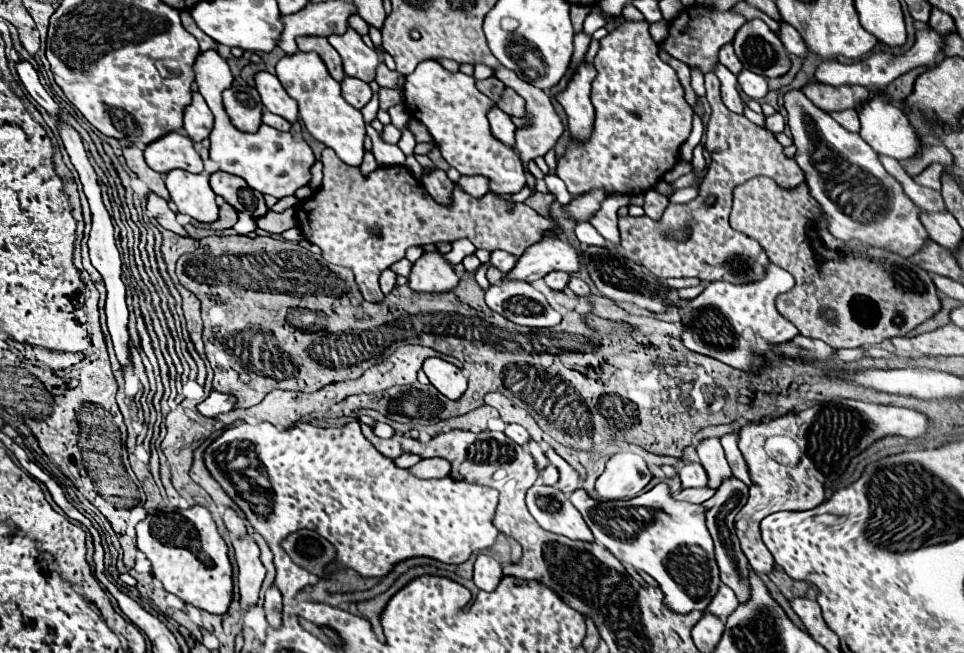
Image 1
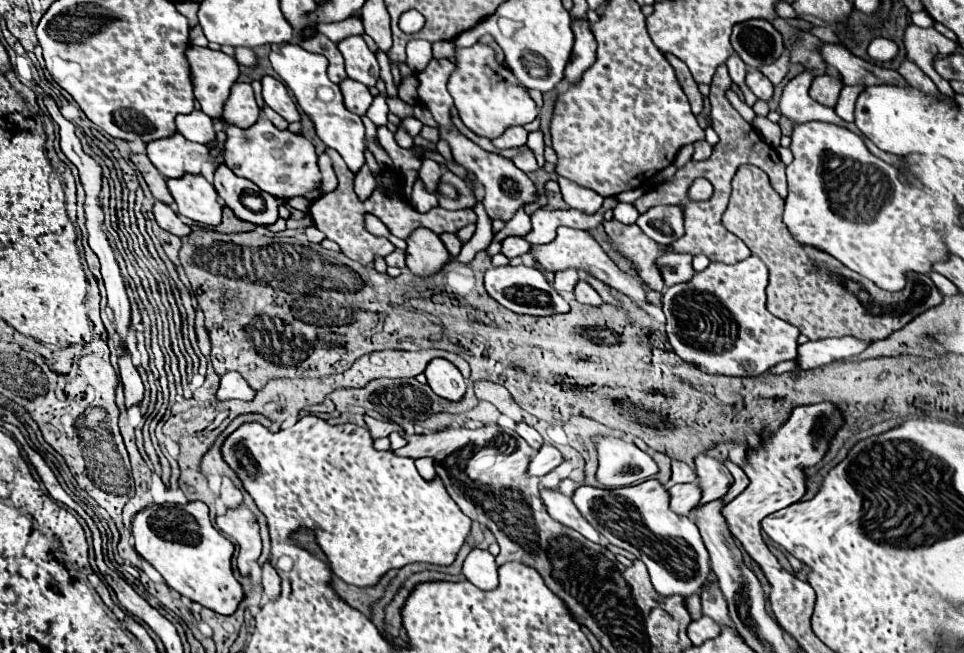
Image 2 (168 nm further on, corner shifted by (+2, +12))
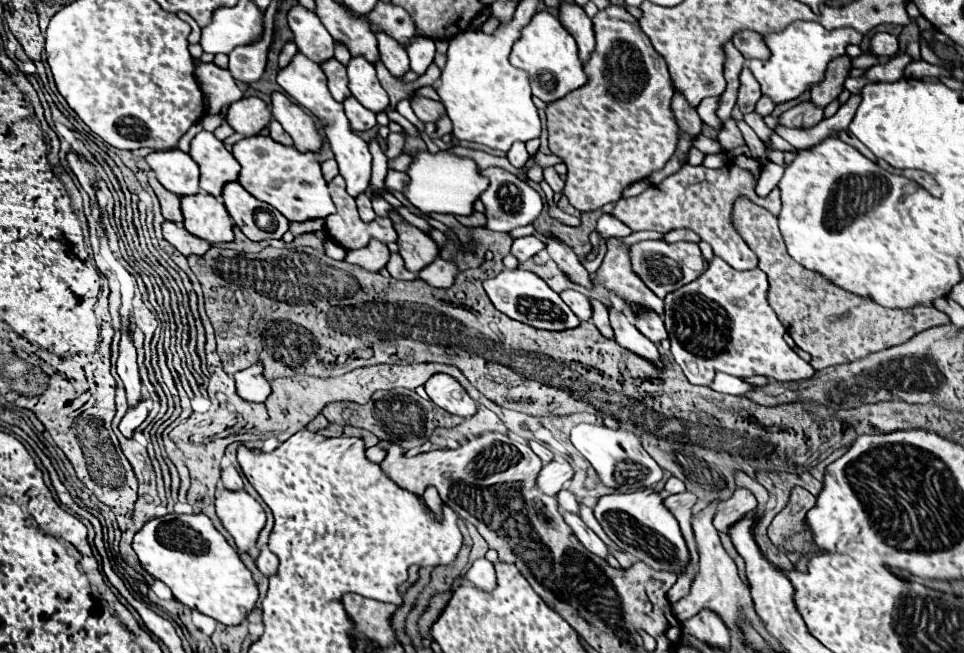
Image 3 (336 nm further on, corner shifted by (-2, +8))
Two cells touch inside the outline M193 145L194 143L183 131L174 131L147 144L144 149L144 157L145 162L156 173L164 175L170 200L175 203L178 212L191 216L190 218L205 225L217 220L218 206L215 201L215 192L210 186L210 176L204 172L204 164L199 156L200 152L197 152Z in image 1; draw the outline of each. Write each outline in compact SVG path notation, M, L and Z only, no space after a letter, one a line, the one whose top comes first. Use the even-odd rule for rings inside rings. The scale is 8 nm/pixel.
M183 131L164 134L144 149L145 162L156 173L165 175L173 169L187 170L193 174L204 173L204 164L200 152Z
M173 169L164 175L164 179L170 200L175 203L178 212L191 216L203 225L217 220L216 195L207 173L193 174L187 170Z

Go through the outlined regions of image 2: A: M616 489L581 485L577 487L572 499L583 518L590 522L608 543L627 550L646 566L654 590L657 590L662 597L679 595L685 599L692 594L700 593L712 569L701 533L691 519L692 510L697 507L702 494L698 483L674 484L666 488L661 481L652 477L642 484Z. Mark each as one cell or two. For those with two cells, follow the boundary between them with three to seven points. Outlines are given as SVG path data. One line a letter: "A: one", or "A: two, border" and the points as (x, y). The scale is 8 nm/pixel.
A: two, border (667, 488), (669, 506), (680, 515), (690, 517)

